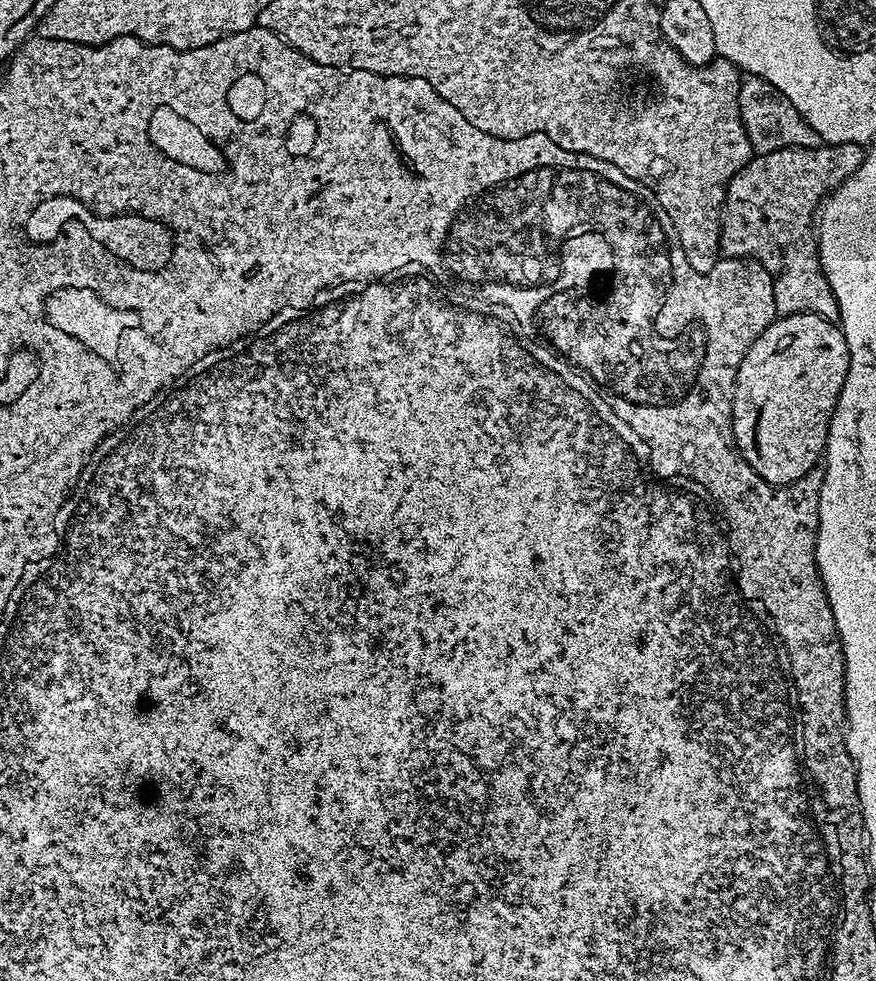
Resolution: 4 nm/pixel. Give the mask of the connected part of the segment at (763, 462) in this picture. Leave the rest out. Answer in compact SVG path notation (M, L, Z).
M803 312L780 316L746 350L742 366L738 366L734 398L732 399L732 439L744 461L767 484L793 484L811 468L821 463L824 447L828 444L828 427L838 394L848 373L848 347L839 323L818 314Z

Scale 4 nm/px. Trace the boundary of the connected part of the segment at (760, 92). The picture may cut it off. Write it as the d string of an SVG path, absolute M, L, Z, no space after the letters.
M745 75L738 90L738 106L742 126L746 130L746 138L757 157L771 152L783 152L785 148L819 148L822 141L813 128L794 110L790 101L781 94L770 82L761 76Z

